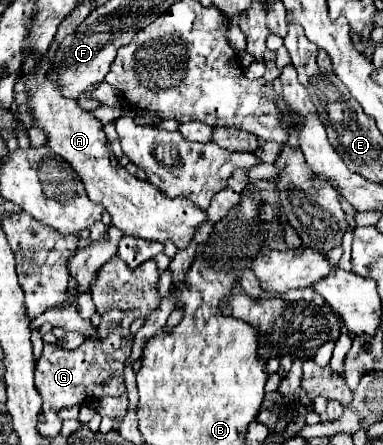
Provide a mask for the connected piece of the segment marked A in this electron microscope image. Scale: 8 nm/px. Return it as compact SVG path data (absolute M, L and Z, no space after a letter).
M52 42L48 56L36 66L30 54L24 54L24 70L22 82L30 90L28 106L34 112L36 126L48 132L48 146L54 154L62 156L82 178L90 200L102 204L108 214L112 216L112 224L122 230L126 236L136 236L144 240L158 240L166 242L172 240L178 250L188 248L190 240L194 238L200 224L208 220L208 214L200 210L190 200L182 198L168 198L154 188L154 184L146 180L138 180L136 176L128 174L126 168L118 166L116 156L112 150L108 152L106 134L102 132L102 122L96 120L90 112L82 110L78 102L66 100L50 80L46 80L46 64L50 64L50 56L54 56L54 48L58 44Z

